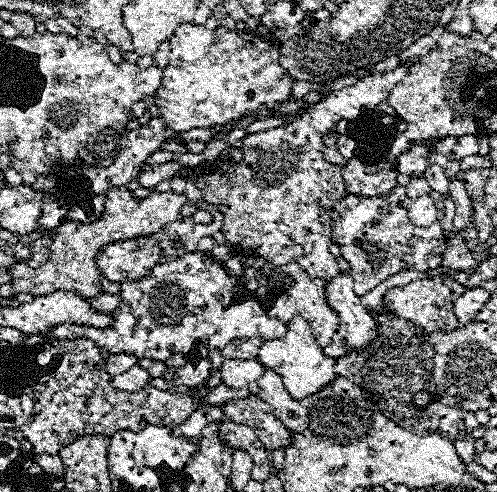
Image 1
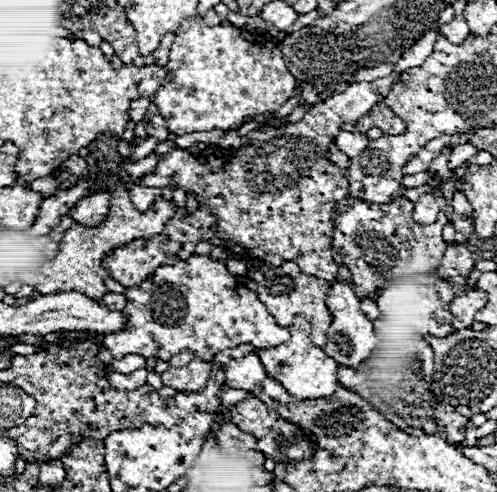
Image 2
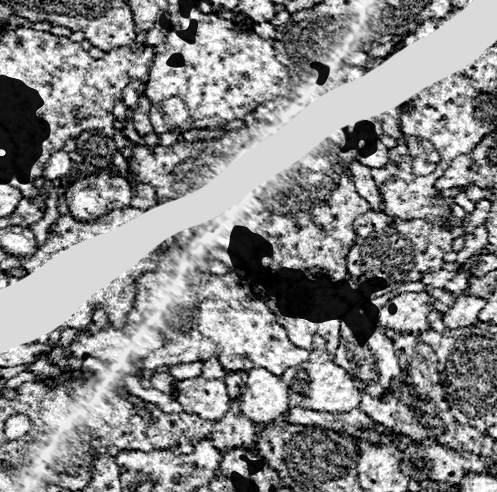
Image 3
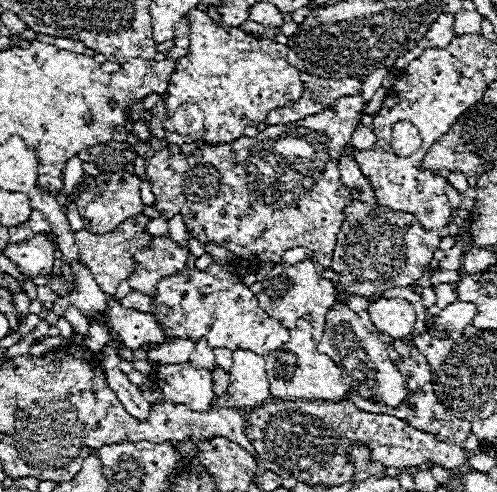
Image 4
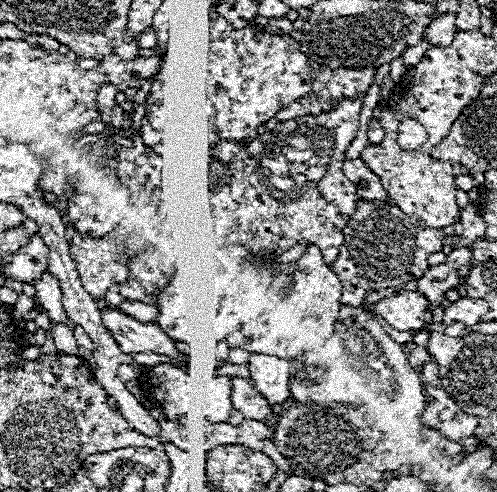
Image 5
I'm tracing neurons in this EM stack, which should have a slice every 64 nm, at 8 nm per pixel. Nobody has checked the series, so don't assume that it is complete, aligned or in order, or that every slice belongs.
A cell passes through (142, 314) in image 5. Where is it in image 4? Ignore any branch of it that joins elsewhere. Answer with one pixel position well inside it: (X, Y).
(135, 300)

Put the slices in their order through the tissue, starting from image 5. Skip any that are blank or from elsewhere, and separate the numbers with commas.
5, 4, 3, 2, 1

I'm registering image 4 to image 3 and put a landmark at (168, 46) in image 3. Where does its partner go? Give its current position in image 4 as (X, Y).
(183, 59)

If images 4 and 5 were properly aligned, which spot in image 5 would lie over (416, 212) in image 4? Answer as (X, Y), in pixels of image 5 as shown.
(423, 206)

